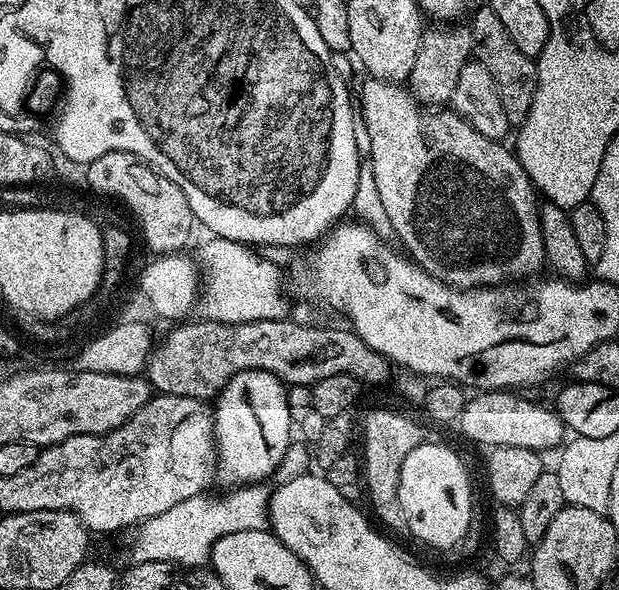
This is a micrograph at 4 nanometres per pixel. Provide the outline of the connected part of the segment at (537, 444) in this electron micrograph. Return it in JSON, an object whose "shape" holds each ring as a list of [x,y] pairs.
{"shape":[[[481,390],[470,395],[463,406],[459,427],[467,439],[485,444],[486,449],[523,446],[542,454],[548,453],[548,448],[560,449],[567,436],[565,424],[552,407],[544,408],[513,390]]]}

